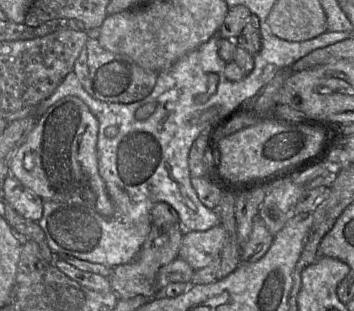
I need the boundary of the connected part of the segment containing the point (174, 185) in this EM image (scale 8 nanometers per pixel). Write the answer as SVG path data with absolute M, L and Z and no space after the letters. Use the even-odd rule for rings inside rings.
M212 37L167 70L159 72L152 92L130 104L93 98L75 73L69 73L56 91L36 106L37 113L45 112L66 96L76 96L97 118L99 173L114 204L115 217L103 217L80 205L44 200L43 215L37 223L51 252L56 257L73 257L110 268L129 264L139 254L152 229L150 213L157 203L167 203L176 210L184 233L206 231L219 225L218 214L199 200L192 186L190 149L197 137L208 129L212 118L221 117L233 107L254 98L282 70L277 66L264 70L265 61L258 57L252 75L246 73L242 80L230 81L224 73L226 62L219 55L217 38Z

